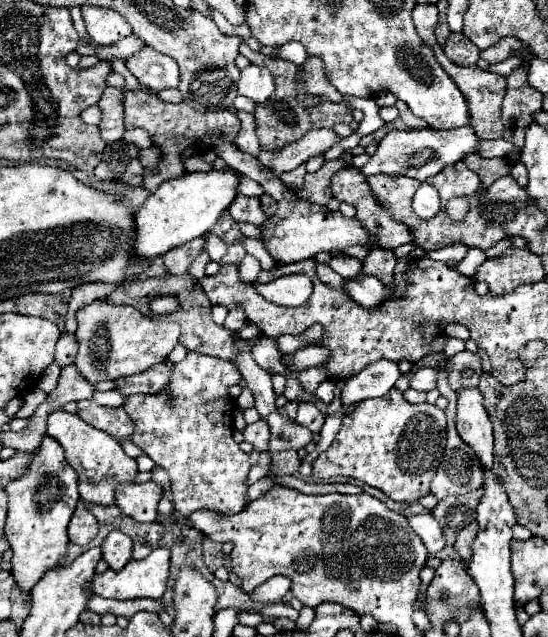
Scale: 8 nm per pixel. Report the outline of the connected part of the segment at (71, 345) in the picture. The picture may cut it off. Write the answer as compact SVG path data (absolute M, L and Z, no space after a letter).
M62 333L58 345L56 345L56 363L60 367L68 367L74 363L74 357L76 357L76 351L78 351L78 341L72 333Z

